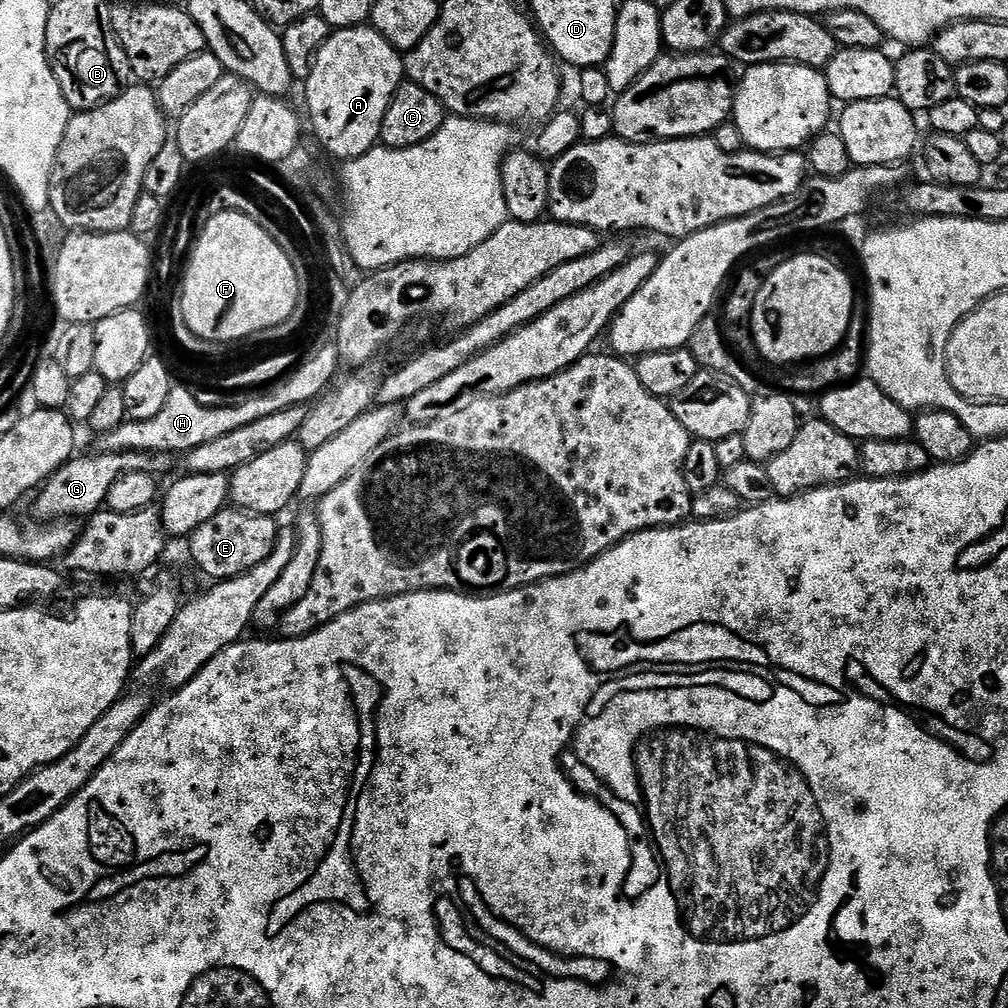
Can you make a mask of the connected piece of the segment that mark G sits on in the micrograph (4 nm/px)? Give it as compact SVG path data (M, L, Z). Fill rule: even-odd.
M100 450L97 453L97 456L77 455L44 481L34 496L37 521L87 518L93 512L99 512L105 507L110 494L110 486L114 486L114 482L118 482L118 478L122 478L128 472L161 474L160 472L166 471L171 466L173 460L173 457L167 452L153 454L150 452L105 452Z

